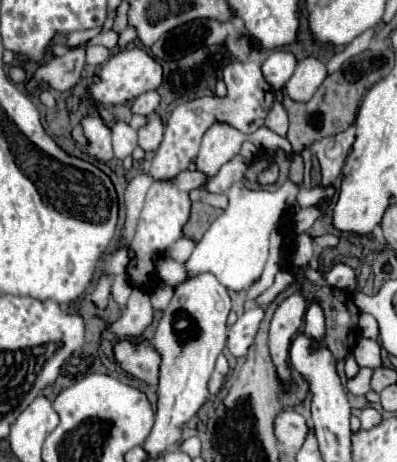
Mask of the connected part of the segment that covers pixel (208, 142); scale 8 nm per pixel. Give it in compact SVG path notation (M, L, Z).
M216 121L202 137L202 145L200 145L200 153L196 157L196 167L200 171L204 171L206 175L214 175L218 173L218 169L230 161L234 155L238 155L240 145L246 141L248 137L234 129L232 125L220 123Z

